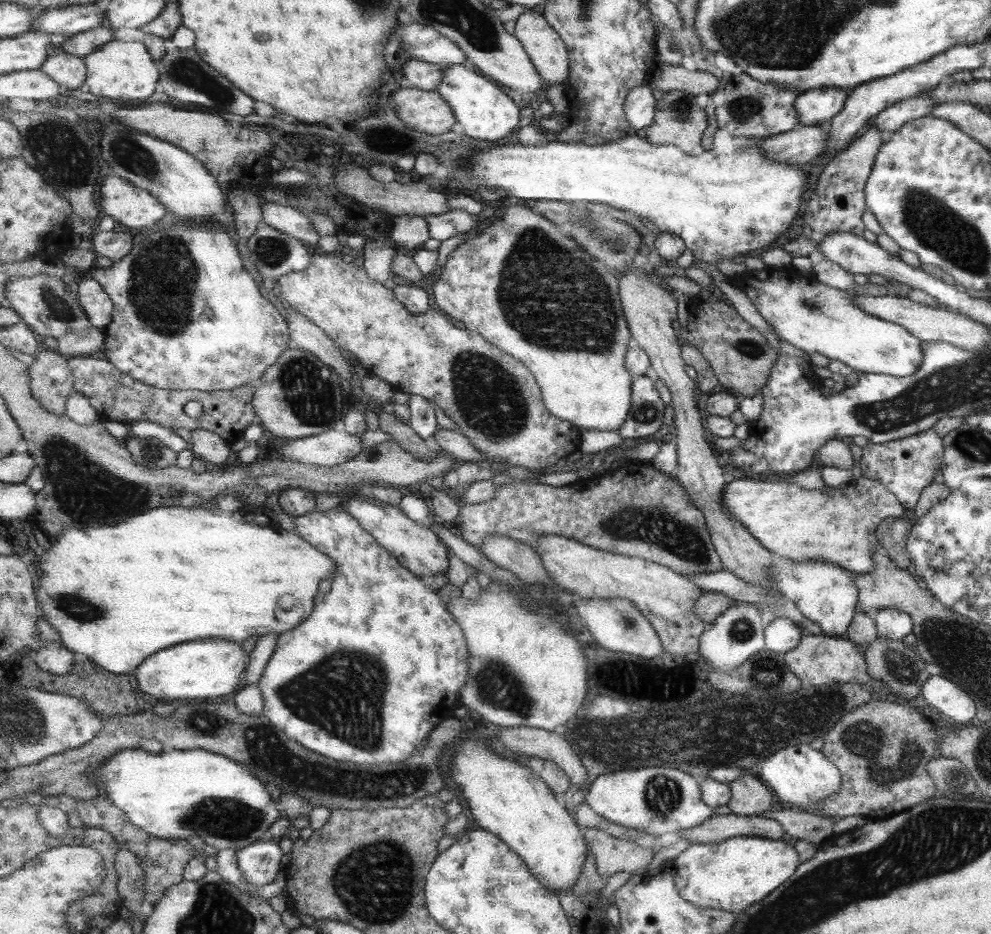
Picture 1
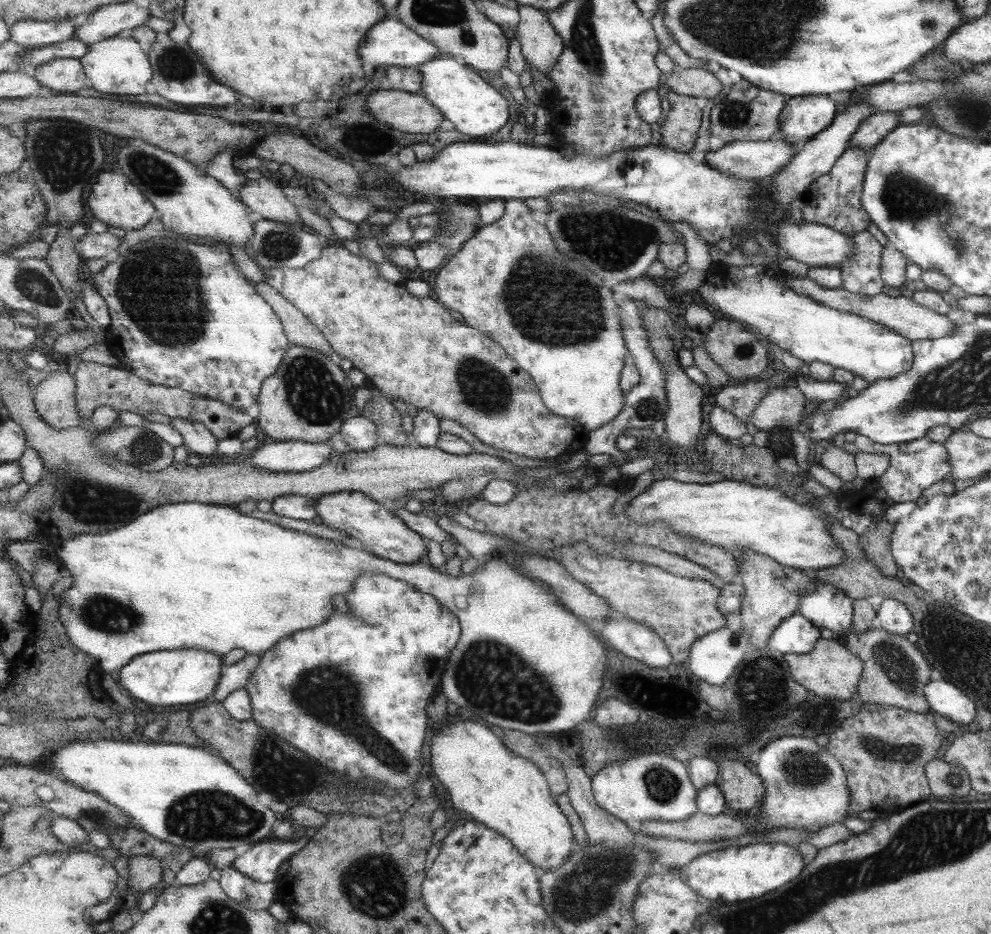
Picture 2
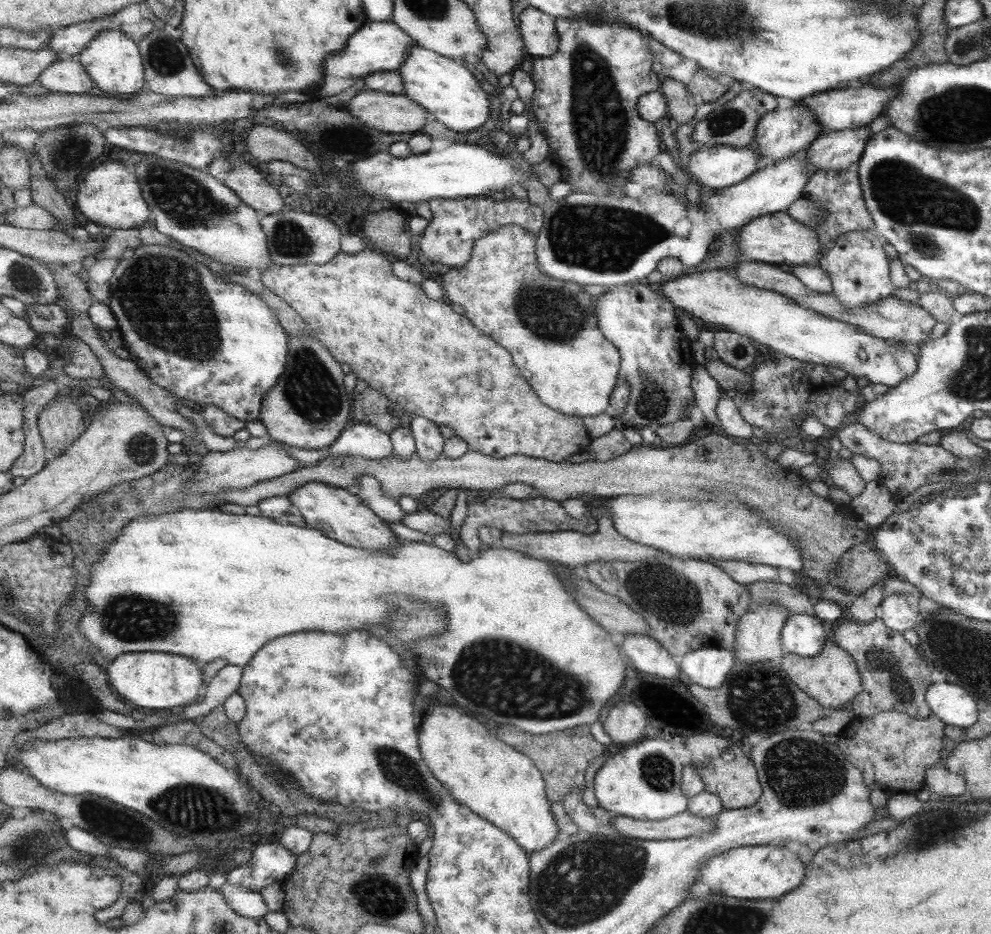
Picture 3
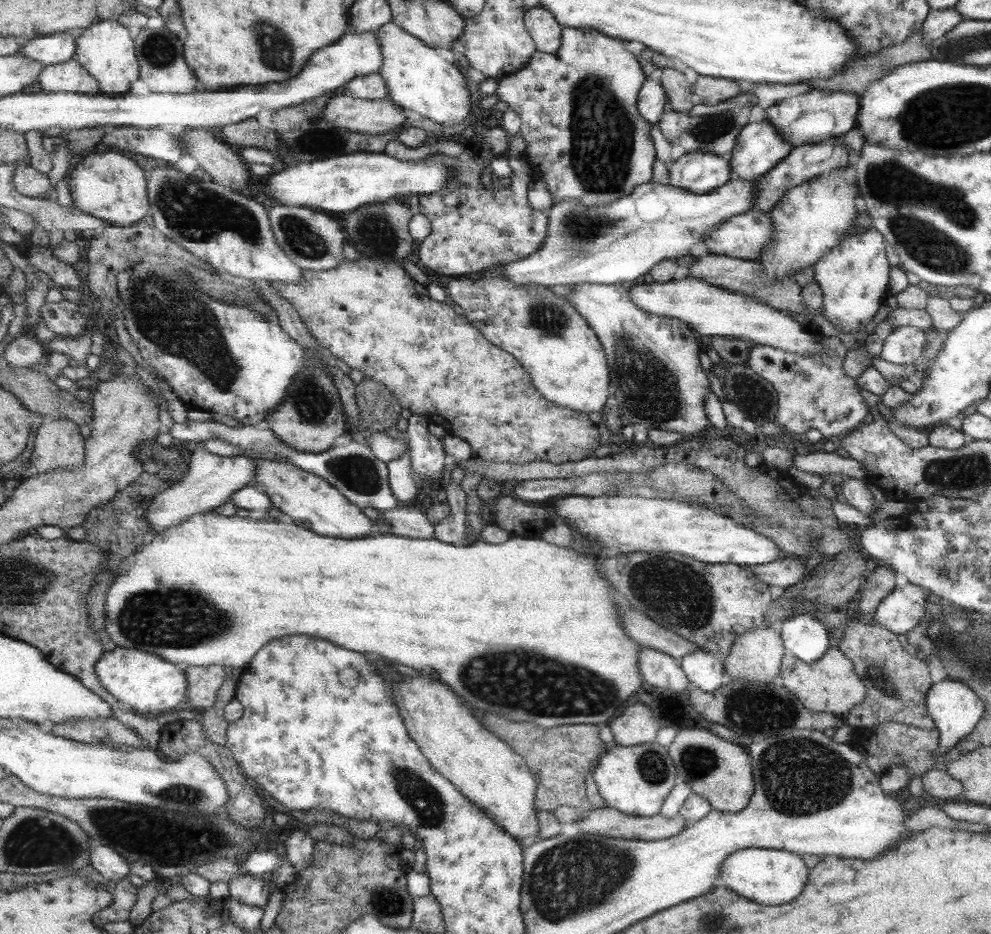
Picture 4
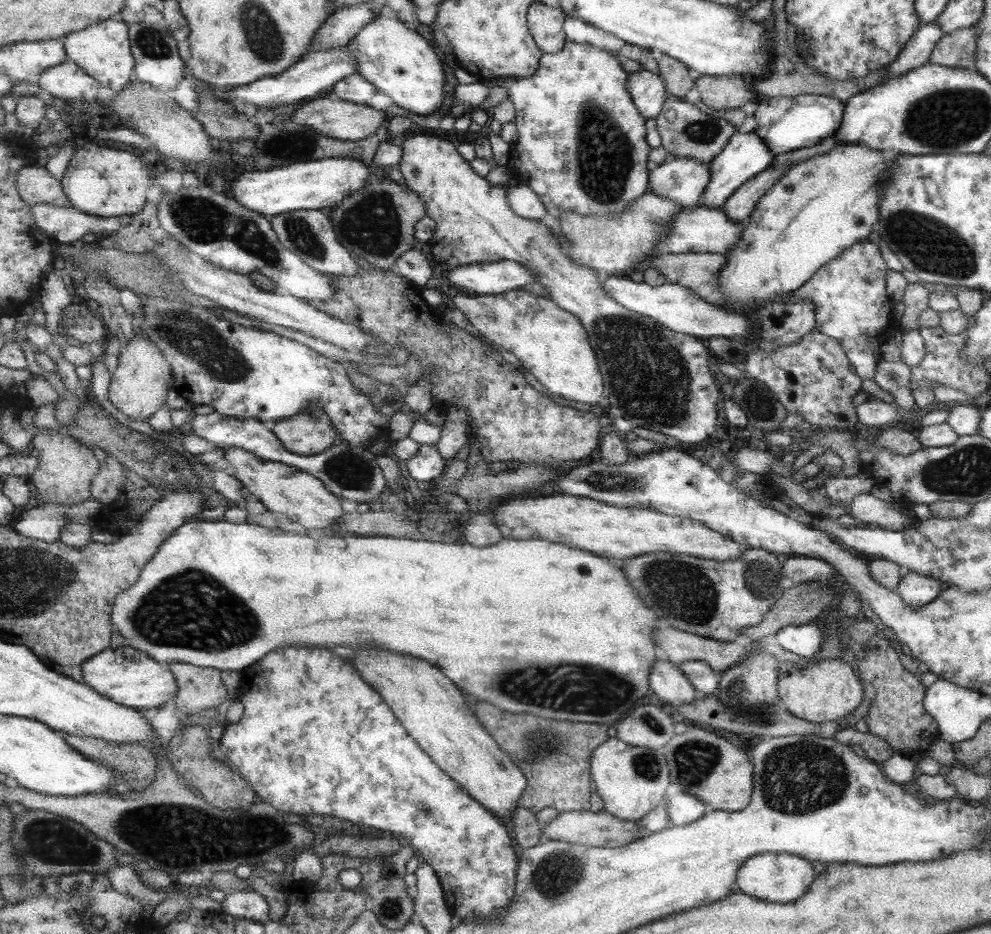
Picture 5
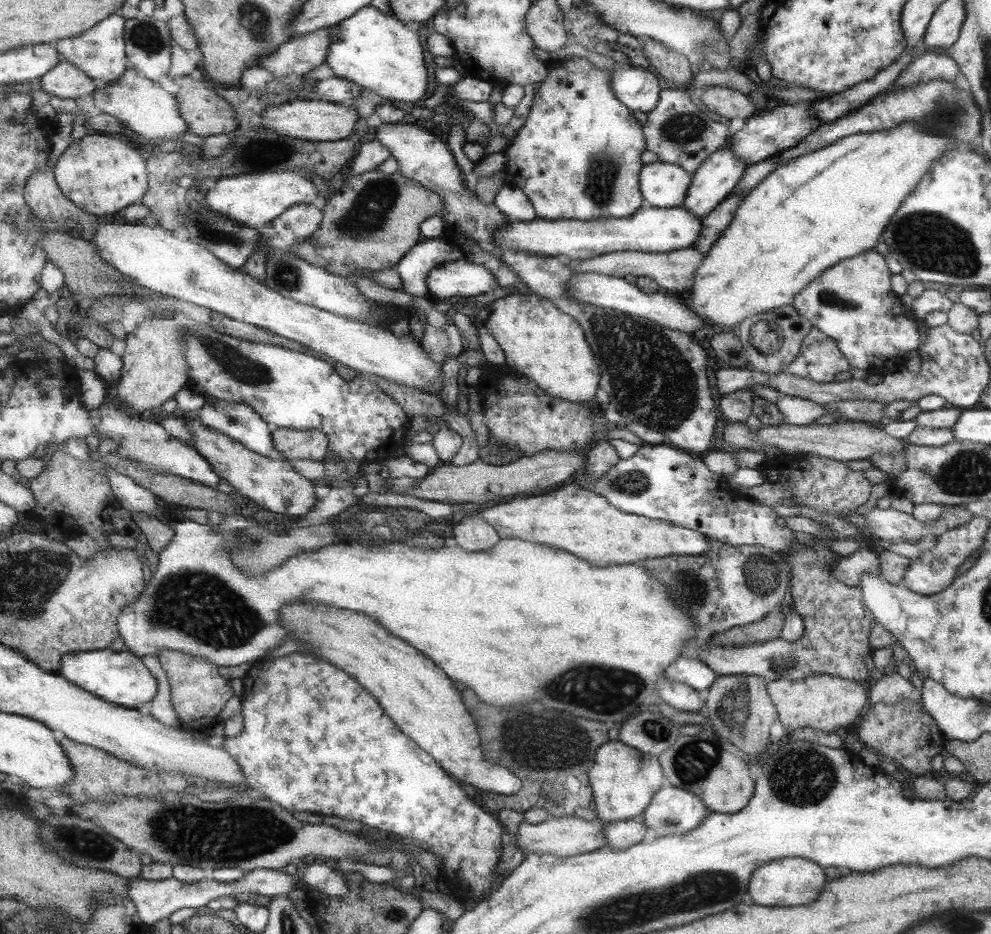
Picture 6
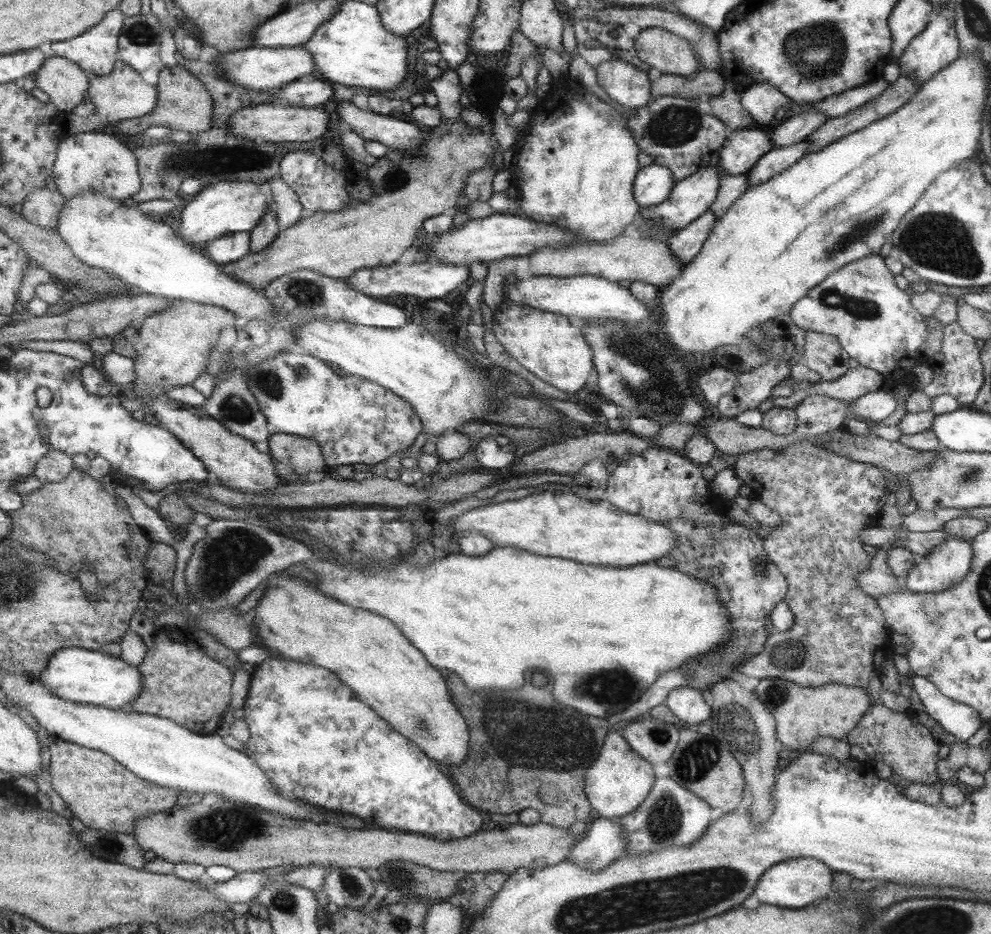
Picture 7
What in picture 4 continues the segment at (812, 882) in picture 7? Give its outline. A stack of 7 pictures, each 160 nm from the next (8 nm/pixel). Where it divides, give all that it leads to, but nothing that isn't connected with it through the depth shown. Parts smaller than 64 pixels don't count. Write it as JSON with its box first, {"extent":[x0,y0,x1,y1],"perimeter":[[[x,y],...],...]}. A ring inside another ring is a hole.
{"extent":[718,848,807,904],"perimeter":[[[744,848],[728,855],[720,868],[718,884],[727,886],[729,890],[737,890],[737,894],[745,898],[753,898],[753,902],[761,904],[785,904],[797,898],[807,882],[807,867],[798,854],[779,849]]]}

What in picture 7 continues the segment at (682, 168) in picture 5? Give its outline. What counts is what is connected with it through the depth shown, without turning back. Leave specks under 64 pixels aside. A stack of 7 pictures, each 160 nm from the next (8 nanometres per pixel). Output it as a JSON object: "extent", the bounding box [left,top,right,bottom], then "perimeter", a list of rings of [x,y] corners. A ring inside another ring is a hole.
{"extent":[632,163,675,209],"perimeter":[[[651,163],[639,168],[632,186],[632,194],[640,209],[660,205],[669,198],[675,179],[665,166]]]}

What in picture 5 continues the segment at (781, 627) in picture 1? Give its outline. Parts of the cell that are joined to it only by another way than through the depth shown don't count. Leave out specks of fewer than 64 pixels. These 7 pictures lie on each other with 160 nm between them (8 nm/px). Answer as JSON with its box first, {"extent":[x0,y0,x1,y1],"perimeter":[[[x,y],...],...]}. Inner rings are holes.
{"extent":[772,623,822,658],"perimeter":[[[812,623],[791,626],[790,624],[778,630],[772,637],[781,648],[798,654],[805,658],[811,658],[819,654],[819,643],[822,635],[819,628]]]}

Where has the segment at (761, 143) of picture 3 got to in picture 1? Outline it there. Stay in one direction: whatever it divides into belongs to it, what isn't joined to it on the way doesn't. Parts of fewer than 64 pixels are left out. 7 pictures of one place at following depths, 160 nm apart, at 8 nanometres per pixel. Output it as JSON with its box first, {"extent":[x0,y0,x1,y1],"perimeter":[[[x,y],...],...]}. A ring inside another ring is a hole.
{"extent":[794,86,848,126],"perimeter":[[[819,86],[797,96],[794,105],[803,126],[826,125],[844,108],[848,90]]]}

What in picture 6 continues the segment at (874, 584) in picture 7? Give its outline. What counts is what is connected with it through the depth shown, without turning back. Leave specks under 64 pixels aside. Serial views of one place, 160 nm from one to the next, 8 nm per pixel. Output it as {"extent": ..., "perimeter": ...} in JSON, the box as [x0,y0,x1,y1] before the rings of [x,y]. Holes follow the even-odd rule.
{"extent":[832,548,878,587],"perimeter":[[[858,548],[846,557],[838,557],[832,573],[847,586],[857,587],[860,578],[870,574],[874,564],[878,564],[878,556],[869,549]]]}

